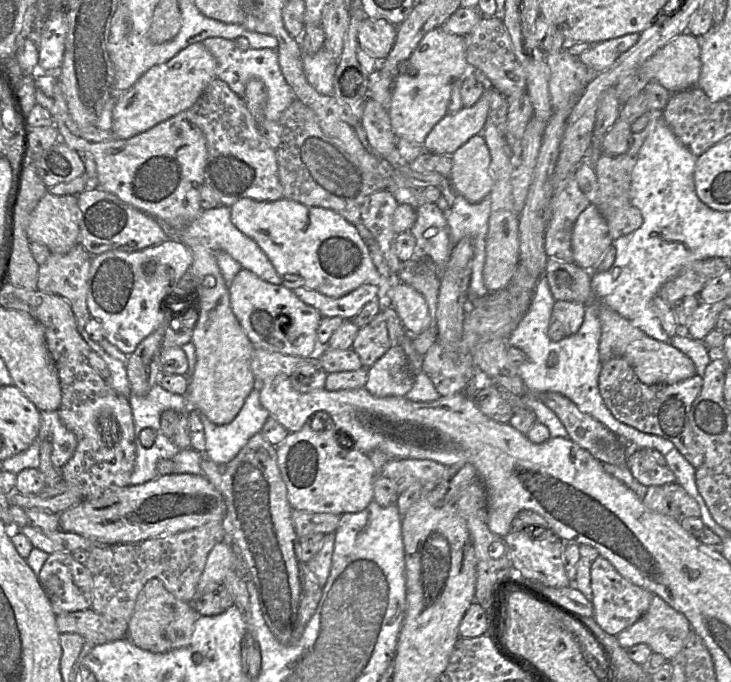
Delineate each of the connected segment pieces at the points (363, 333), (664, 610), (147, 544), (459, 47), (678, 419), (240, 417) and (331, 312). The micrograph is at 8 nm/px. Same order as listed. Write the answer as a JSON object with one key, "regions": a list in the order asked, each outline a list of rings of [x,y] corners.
{"regions":[[[[379,311],[370,323],[359,328],[351,346],[366,369],[381,358],[390,347],[383,311]]],[[[653,595],[647,612],[616,637],[625,649],[644,643],[653,653],[661,654],[668,661],[681,651],[691,630],[692,626],[684,614]]],[[[224,520],[140,542],[92,548],[85,563],[92,575],[91,608],[111,623],[120,623],[119,629],[127,632],[138,593],[152,578],[158,578],[178,599],[193,603],[208,554],[222,541],[230,542],[229,529]]],[[[443,27],[430,30],[419,42],[404,68],[394,80],[388,114],[397,138],[423,145],[433,126],[448,113],[454,83],[471,69],[466,60],[466,37],[447,32]]],[[[621,357],[602,363],[598,381],[604,403],[615,419],[643,433],[672,442],[680,454],[696,469],[703,465],[705,453],[694,437],[690,425],[690,410],[700,394],[702,385],[703,376],[698,375],[674,384],[646,385],[638,379],[632,366]]],[[[256,380],[256,385],[246,398],[240,412],[235,419],[229,424],[216,425],[211,422],[204,414],[199,413],[200,419],[204,426],[206,451],[205,456],[215,463],[225,464],[230,462],[239,451],[247,444],[249,439],[255,434],[262,431],[270,413],[260,403],[261,385]]],[[[368,283],[337,298],[306,287],[292,291],[301,301],[315,308],[322,317],[341,317],[344,320],[352,320],[366,303],[380,295],[379,288]]]]}

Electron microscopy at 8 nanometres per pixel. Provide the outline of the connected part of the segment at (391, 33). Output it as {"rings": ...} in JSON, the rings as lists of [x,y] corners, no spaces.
{"rings":[[[365,18],[358,30],[358,43],[370,56],[384,61],[393,48],[397,26],[385,19]]]}

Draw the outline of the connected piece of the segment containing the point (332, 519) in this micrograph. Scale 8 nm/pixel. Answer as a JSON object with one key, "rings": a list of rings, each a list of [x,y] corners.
{"rings":[[[292,509],[292,521],[296,534],[301,539],[316,533],[335,533],[340,523],[340,515]]]}

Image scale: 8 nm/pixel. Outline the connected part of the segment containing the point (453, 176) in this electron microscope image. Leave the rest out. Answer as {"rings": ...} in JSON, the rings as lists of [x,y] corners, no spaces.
{"rings":[[[481,133],[472,136],[452,154],[450,180],[457,195],[477,203],[490,195],[493,178],[491,155]]]}

